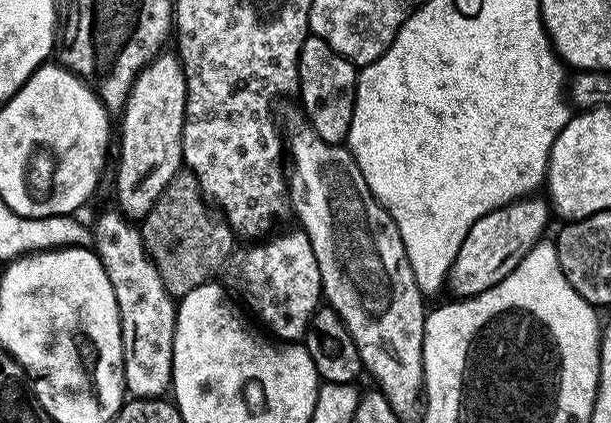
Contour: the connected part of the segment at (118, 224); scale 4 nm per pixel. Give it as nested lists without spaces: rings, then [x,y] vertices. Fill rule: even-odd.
[[[112,209],[103,211],[97,223],[92,223],[91,246],[107,272],[107,280],[111,280],[111,288],[115,288],[115,300],[119,304],[125,389],[135,398],[160,398],[173,381],[177,302],[167,292],[145,251],[140,229],[120,209]]]

